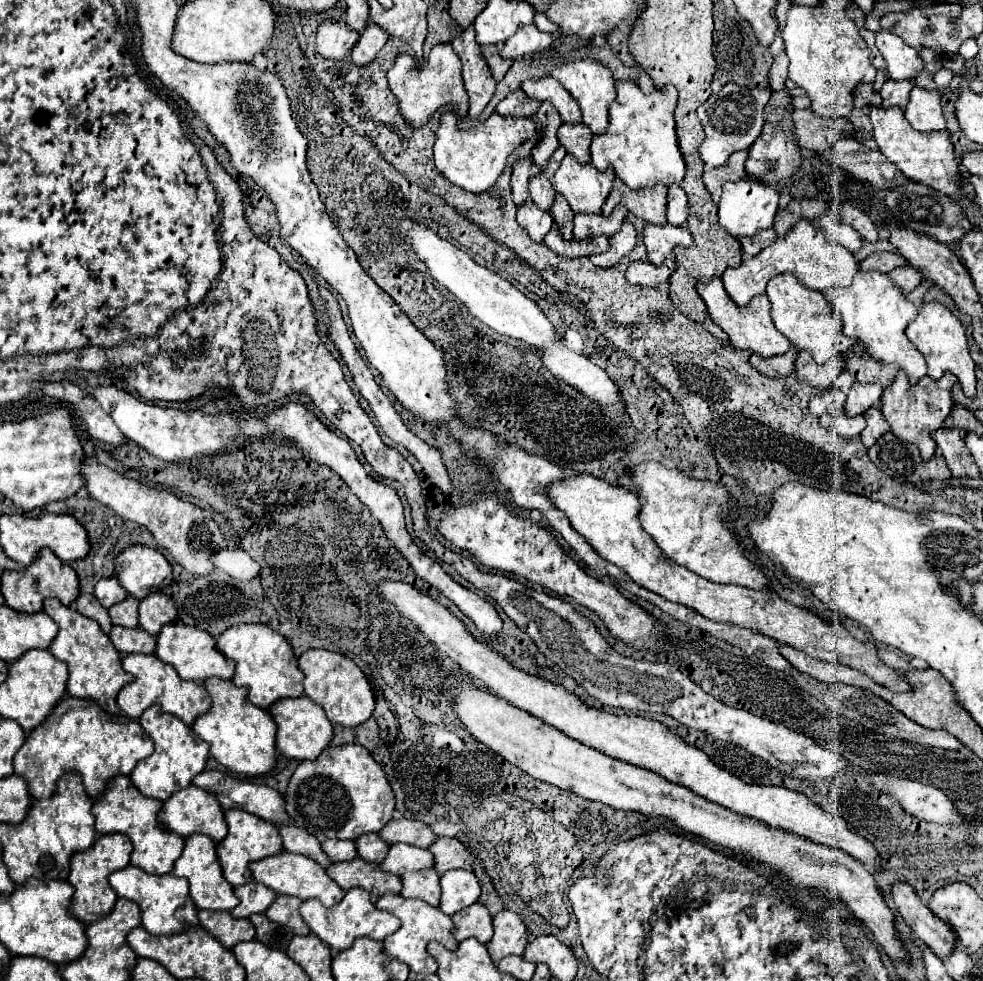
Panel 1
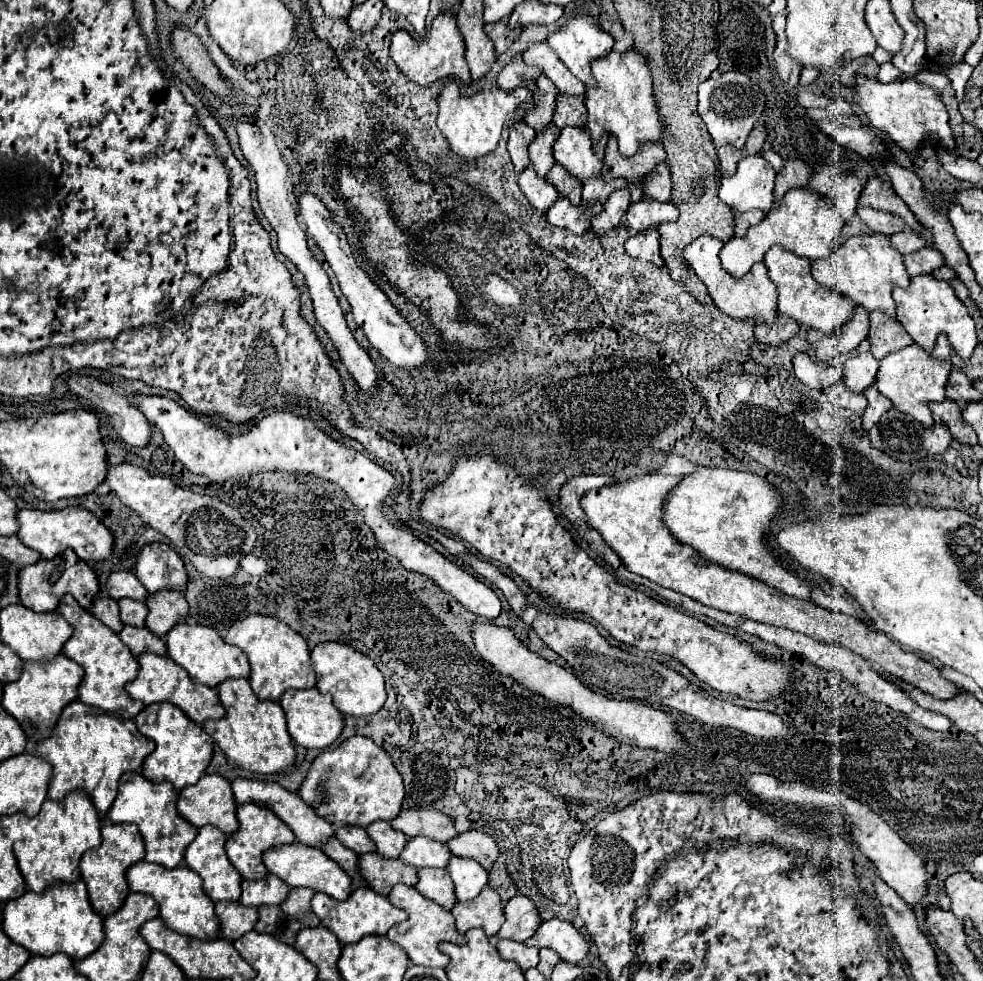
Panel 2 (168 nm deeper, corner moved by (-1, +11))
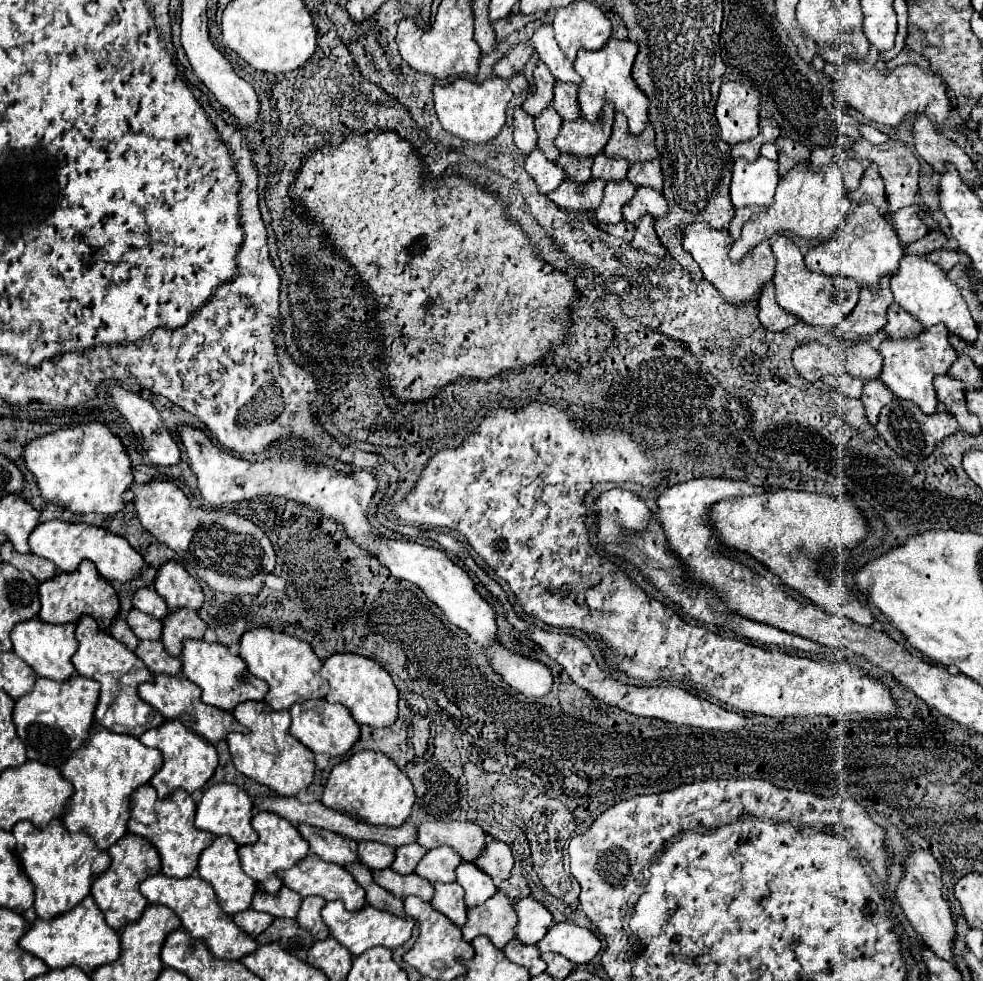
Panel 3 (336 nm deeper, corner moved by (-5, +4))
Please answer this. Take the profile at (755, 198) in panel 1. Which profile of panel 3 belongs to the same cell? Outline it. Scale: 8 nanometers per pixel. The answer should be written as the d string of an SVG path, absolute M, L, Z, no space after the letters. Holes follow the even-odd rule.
M760 156L756 162L738 160L732 170L730 198L734 208L762 206L768 208L774 202L774 190L778 186L778 162Z

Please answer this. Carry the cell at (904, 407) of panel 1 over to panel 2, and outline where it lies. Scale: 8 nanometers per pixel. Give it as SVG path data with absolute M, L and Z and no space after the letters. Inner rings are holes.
M940 333L932 353L926 353L916 343L900 349L896 353L890 353L888 357L884 357L884 361L880 361L880 369L878 369L878 377L876 377L878 391L884 397L888 397L896 409L912 415L924 427L930 427L934 421L932 421L932 413L928 409L928 403L946 399L944 387L946 387L946 381L948 381L948 375L952 369L950 349L952 347L950 347L948 339L944 337L944 333Z

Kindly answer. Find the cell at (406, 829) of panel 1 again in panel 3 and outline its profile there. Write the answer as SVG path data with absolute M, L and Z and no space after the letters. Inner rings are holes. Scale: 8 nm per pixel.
M424 822L416 828L416 842L420 842L426 850L450 846L464 862L472 862L484 848L486 834L472 822Z

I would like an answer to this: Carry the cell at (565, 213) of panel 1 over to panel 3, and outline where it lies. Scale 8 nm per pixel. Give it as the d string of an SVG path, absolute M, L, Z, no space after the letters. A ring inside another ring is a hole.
M560 156L556 164L566 172L566 176L578 184L584 184L590 180L590 168L592 160L576 160L576 156Z

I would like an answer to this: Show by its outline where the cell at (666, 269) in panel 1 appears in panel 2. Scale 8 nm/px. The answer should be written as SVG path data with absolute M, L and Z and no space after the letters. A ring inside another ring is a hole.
M646 229L644 233L636 233L626 241L626 251L630 257L638 257L644 261L652 261L654 265L662 267L664 261L660 257L660 241L658 241L658 231Z

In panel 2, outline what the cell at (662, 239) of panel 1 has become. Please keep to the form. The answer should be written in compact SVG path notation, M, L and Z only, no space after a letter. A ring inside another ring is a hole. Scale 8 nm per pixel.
M644 197L642 201L630 203L626 211L626 219L628 225L640 233L646 231L648 227L658 227L664 221L676 221L678 209L670 201L660 203L660 201L652 201L650 197Z

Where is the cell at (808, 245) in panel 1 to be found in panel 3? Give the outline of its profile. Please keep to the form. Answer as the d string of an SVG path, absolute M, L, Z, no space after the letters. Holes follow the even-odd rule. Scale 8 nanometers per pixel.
M836 164L812 172L808 168L794 168L780 180L774 196L772 208L764 212L764 216L758 216L756 220L748 220L748 224L742 228L740 240L734 242L730 250L730 260L740 262L754 246L758 246L764 240L772 240L778 234L798 234L806 240L828 240L846 220L848 210L852 208L852 200L846 194L846 188L842 184L840 168Z

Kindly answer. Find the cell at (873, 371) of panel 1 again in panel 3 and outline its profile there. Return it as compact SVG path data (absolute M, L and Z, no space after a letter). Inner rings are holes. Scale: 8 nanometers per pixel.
M890 304L886 314L888 314L888 322L884 326L884 332L890 340L916 338L922 332L920 324L916 324L916 320L912 320L912 316L904 314L904 310L898 308L898 304Z

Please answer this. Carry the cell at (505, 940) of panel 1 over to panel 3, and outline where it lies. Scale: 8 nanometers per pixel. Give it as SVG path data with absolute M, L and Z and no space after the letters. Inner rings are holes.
M522 898L514 904L514 910L518 914L518 924L514 930L516 938L524 944L540 942L552 924L552 914L532 898Z

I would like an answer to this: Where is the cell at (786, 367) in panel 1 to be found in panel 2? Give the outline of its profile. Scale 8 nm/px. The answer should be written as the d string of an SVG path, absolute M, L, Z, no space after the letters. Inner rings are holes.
M776 315L776 321L772 321L772 325L760 325L760 323L756 323L754 335L756 335L758 343L782 345L784 341L788 341L790 337L794 337L798 329L800 329L798 323L792 321L790 317Z

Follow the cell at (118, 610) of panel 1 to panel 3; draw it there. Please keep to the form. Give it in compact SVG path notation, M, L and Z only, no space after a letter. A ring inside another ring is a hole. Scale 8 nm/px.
M136 608L130 610L130 614L126 616L126 622L130 624L132 632L140 640L160 640L160 636L162 636L162 622Z

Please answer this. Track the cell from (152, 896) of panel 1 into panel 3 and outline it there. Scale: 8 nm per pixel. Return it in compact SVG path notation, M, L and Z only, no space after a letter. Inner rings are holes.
M154 874L154 876L148 876L140 884L140 892L146 896L148 902L152 902L152 904L164 904L172 912L176 912L176 916L182 922L182 928L188 934L204 940L204 944L208 946L208 950L212 954L216 954L218 958L240 960L248 952L254 952L256 946L258 946L256 940L252 940L250 936L244 936L236 928L236 924L232 924L232 918L228 914L224 914L220 910L220 906L216 904L216 896L212 892L212 886L210 884L204 884L204 880L200 880L198 876L168 878L164 874Z

